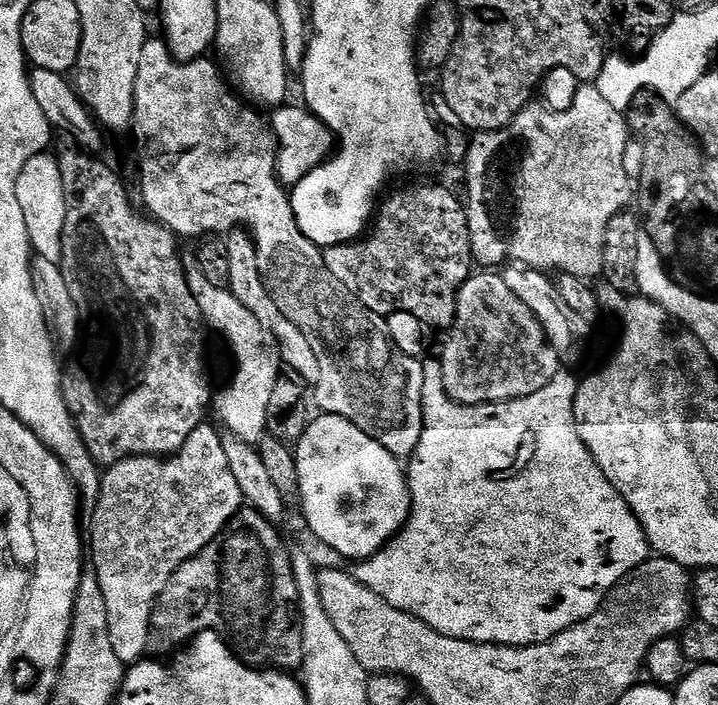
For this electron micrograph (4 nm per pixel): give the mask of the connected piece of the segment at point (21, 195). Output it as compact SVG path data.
M41 154L30 158L18 174L16 193L18 206L22 208L22 218L26 220L28 240L36 256L46 258L55 264L62 258L62 234L66 226L68 207L64 201L64 179L60 173L60 162L55 155Z

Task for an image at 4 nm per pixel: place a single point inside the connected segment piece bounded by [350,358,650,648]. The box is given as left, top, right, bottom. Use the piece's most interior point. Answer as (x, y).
(515, 535)

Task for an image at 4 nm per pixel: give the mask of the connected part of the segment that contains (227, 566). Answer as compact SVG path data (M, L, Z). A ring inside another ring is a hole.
M241 507L234 519L198 554L194 554L166 582L152 606L148 652L164 658L185 647L200 632L216 632L246 664L261 670L300 670L304 666L298 586L292 569L292 552L284 545L273 521L250 507Z

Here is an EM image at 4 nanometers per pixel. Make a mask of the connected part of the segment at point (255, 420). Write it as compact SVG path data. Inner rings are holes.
M195 266L187 269L190 294L194 294L194 302L198 302L198 310L202 310L204 323L212 328L224 339L226 347L232 351L236 365L228 372L221 388L214 392L214 416L224 423L223 431L229 432L229 437L235 438L239 443L256 446L268 431L268 407L270 394L278 387L276 380L276 360L268 349L270 337L264 327L238 302L228 288L219 288L207 281L202 270Z

